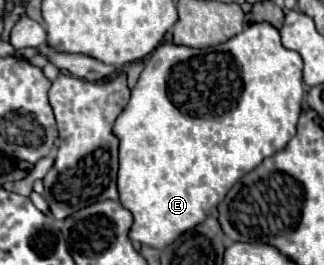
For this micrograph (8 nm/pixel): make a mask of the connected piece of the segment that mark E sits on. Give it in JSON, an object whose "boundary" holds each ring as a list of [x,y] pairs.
{"boundary":[[[265,21],[251,23],[239,35],[235,35],[233,39],[217,47],[193,49],[193,47],[175,45],[175,43],[163,43],[161,47],[157,47],[145,61],[145,69],[137,85],[131,89],[131,99],[113,125],[113,133],[119,139],[119,175],[117,175],[119,201],[133,215],[133,227],[129,231],[129,239],[159,249],[159,247],[171,245],[171,241],[175,241],[179,233],[191,229],[191,225],[199,225],[199,221],[205,221],[211,209],[215,209],[219,201],[223,201],[223,197],[227,195],[227,189],[231,189],[231,185],[235,185],[235,181],[239,181],[243,173],[253,171],[265,157],[271,157],[277,151],[285,149],[287,141],[295,137],[297,119],[301,113],[301,101],[303,101],[303,59],[297,51],[289,51],[281,45],[279,31],[271,23],[265,23]]]}

